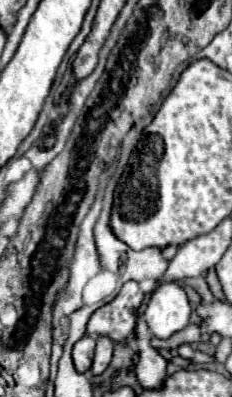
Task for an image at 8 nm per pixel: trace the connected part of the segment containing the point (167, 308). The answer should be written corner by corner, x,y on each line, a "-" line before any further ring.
161,282
147,304
145,322
157,338
169,338
189,324
191,306
177,282

